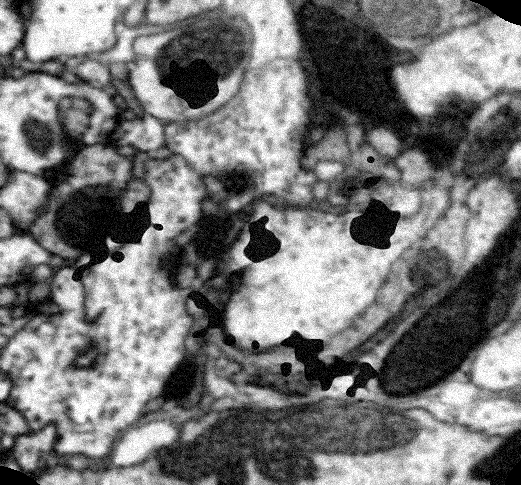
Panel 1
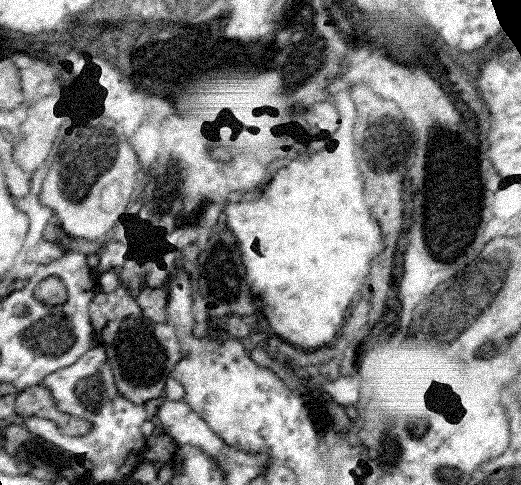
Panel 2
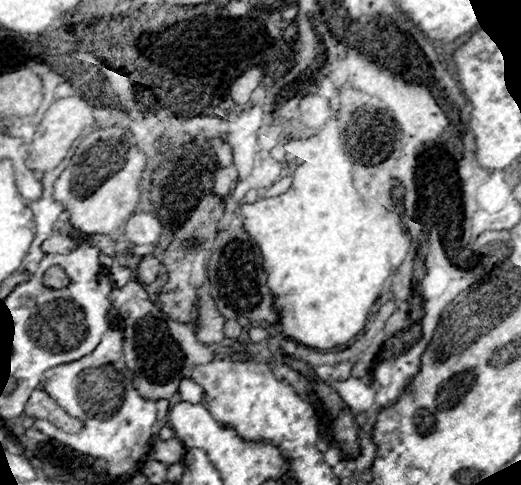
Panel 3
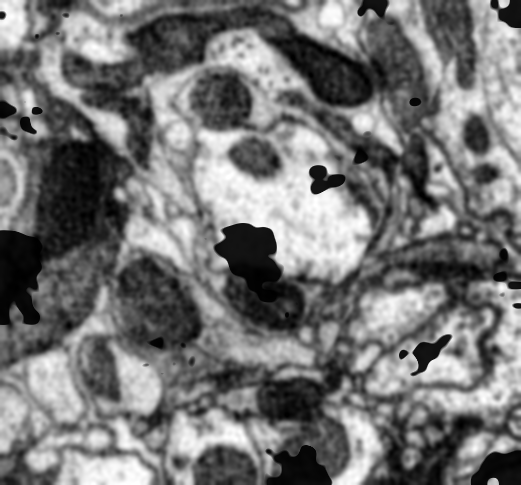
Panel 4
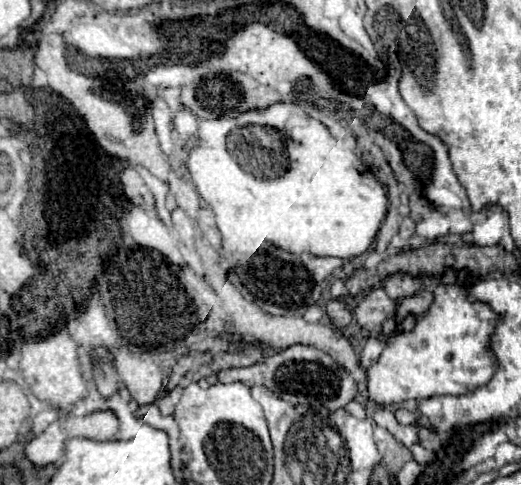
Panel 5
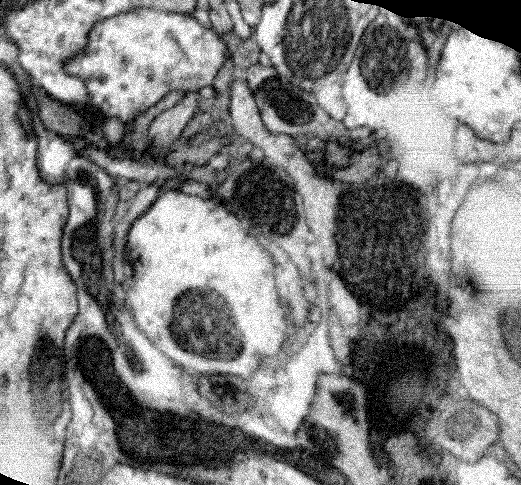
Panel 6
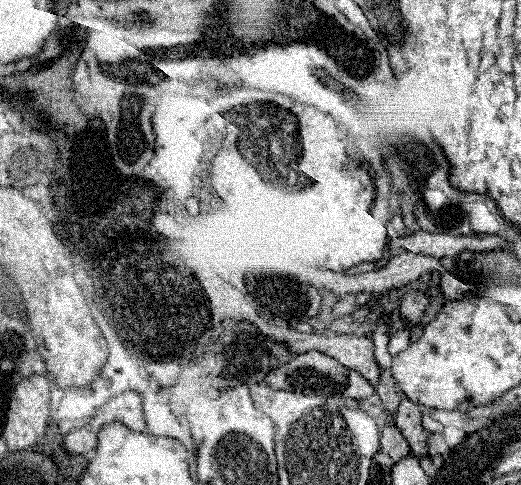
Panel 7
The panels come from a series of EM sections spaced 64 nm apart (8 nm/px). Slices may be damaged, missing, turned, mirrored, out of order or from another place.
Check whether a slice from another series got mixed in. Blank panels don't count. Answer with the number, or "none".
none

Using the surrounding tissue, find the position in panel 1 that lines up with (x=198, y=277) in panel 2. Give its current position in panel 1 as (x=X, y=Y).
(x=196, y=223)

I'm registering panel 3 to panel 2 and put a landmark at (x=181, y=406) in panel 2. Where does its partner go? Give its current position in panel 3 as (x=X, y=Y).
(x=189, y=407)

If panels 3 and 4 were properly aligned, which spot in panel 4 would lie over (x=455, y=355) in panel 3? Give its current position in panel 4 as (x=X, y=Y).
(x=444, y=117)

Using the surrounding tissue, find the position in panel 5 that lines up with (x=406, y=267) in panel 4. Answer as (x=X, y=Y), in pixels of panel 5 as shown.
(x=401, y=269)

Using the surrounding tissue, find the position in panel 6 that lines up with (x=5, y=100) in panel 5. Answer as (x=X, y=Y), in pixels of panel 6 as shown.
(x=430, y=479)

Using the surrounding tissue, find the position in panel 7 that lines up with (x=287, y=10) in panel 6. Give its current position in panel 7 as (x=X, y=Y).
(x=360, y=465)

